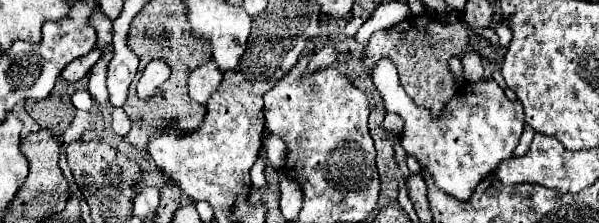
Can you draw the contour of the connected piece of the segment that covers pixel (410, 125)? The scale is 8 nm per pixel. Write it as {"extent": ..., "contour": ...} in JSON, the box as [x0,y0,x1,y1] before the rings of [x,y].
{"extent":[371,59,523,199],"contour":[[[389,59],[377,63],[371,79],[383,97],[385,111],[395,111],[405,119],[405,129],[401,133],[403,149],[413,153],[433,175],[437,187],[455,199],[469,199],[477,183],[503,159],[509,159],[519,143],[523,131],[523,105],[521,101],[509,101],[493,79],[469,83],[473,95],[455,95],[439,119],[431,119],[425,109],[409,99],[397,79],[397,69]]]}

